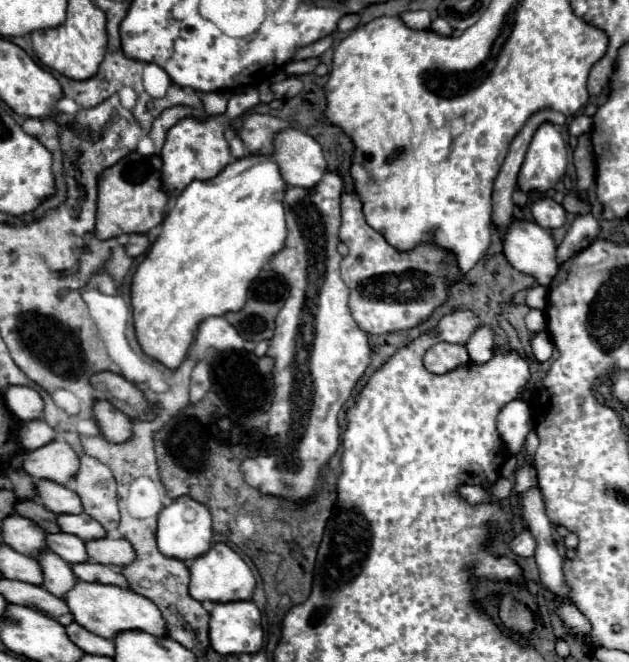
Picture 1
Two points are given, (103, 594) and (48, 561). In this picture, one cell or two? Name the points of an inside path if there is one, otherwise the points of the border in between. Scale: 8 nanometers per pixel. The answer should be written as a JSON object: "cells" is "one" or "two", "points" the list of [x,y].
{"cells":"two","points":[[62,598],[62,596],[65,595],[67,591],[69,591],[69,589],[73,588],[73,585],[75,585],[75,583],[77,583],[78,580]]}

